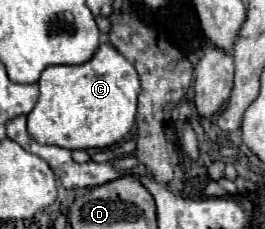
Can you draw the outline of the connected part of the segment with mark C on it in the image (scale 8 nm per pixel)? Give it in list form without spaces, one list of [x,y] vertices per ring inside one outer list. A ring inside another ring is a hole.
[[[101,45],[83,65],[51,65],[41,73],[39,99],[27,115],[27,133],[41,145],[105,149],[123,141],[135,125],[139,75],[113,47]]]

